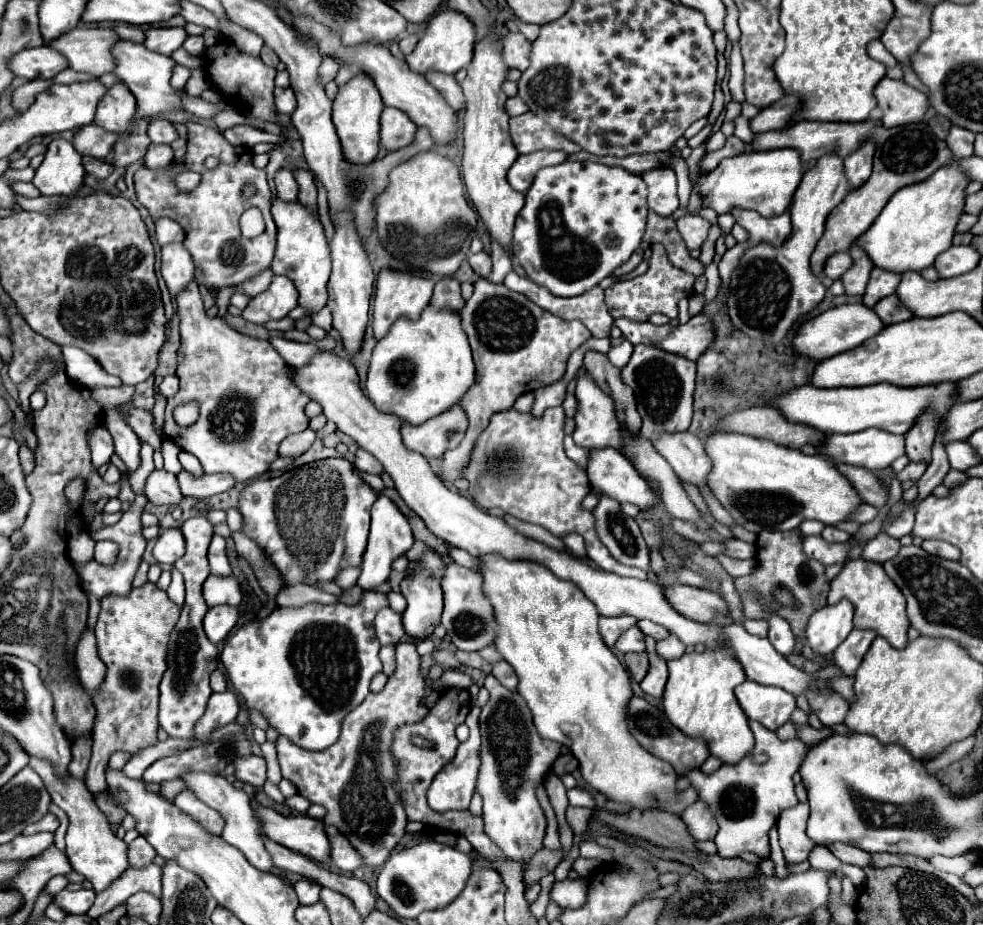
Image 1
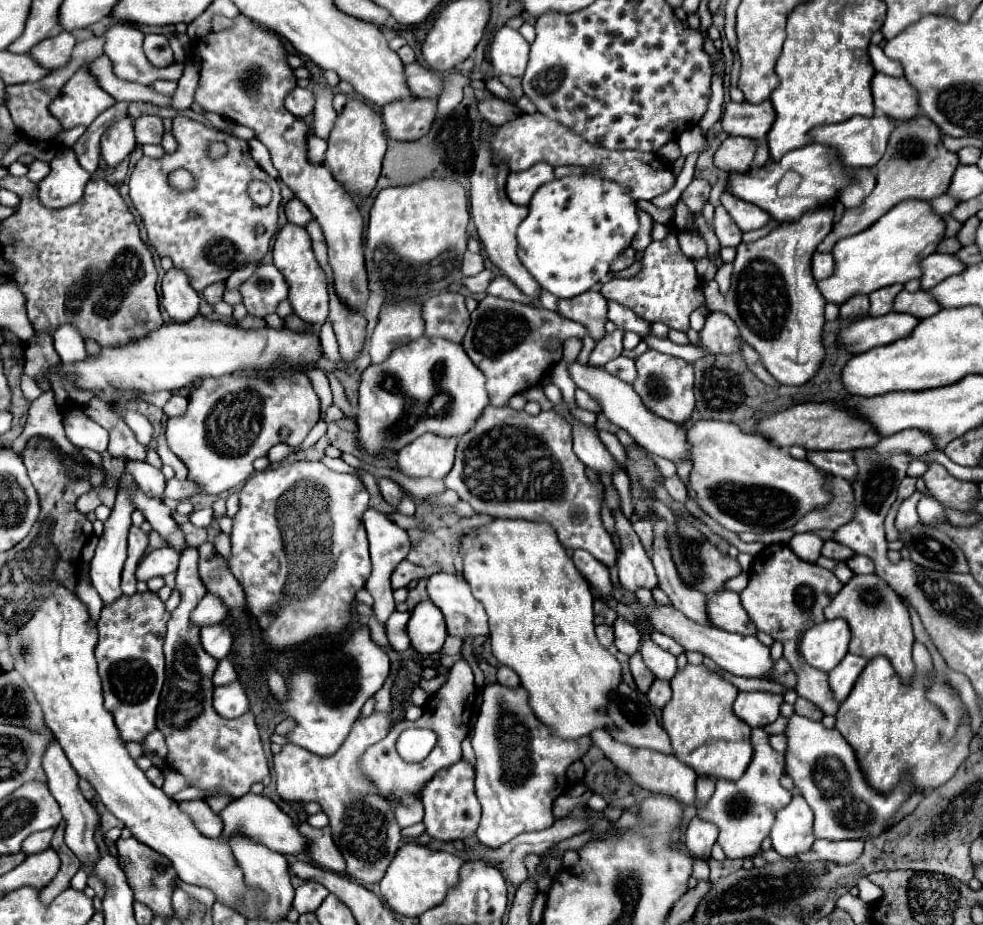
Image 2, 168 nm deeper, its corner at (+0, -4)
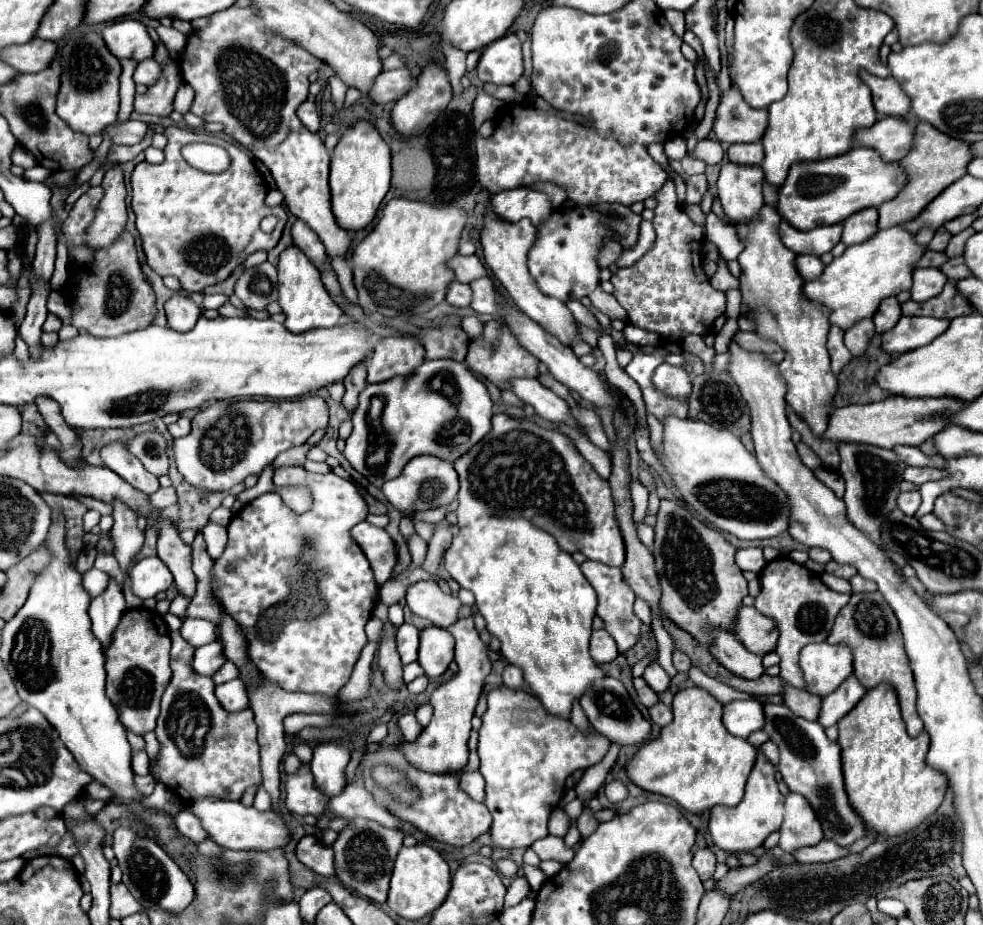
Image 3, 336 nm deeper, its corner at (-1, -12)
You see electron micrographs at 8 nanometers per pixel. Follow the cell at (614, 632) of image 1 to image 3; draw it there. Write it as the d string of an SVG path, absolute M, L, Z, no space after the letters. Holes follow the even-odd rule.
M594 630L590 638L590 656L594 658L596 664L606 664L612 662L618 656L616 642L606 630Z

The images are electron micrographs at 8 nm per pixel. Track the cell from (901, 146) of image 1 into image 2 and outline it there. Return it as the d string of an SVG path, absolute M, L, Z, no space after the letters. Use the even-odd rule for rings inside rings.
M917 116L913 120L901 122L895 126L891 132L887 150L883 158L877 162L877 184L875 190L863 200L861 206L847 208L841 216L841 220L833 226L829 236L817 246L817 252L831 252L833 246L845 238L859 234L867 230L873 222L877 222L885 212L889 212L895 204L909 200L909 198L919 198L919 200L933 200L949 190L951 178L955 174L959 160L957 154L949 152L941 144L941 132L939 128L927 118L927 116Z

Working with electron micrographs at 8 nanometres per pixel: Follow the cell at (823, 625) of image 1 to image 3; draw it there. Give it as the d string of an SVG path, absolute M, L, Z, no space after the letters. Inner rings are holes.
M828 642L808 644L800 652L800 668L806 690L824 698L852 674L852 652L848 646L832 646Z

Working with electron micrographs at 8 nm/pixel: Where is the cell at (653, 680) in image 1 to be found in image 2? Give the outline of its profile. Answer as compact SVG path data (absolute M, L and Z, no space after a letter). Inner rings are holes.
M655 678L649 692L647 692L647 700L657 706L657 708L663 708L667 704L667 700L671 698L671 686L669 686L669 680L659 680Z

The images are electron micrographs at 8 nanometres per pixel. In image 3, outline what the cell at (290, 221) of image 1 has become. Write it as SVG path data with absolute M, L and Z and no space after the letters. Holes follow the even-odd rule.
M290 246L280 254L278 292L280 292L278 304L280 304L282 312L286 314L284 326L294 334L302 334L302 332L316 330L316 328L332 328L338 324L338 320L342 316L342 310L328 296L328 292L320 280L318 268L312 266L312 262L308 262L306 254L296 250L296 246Z

